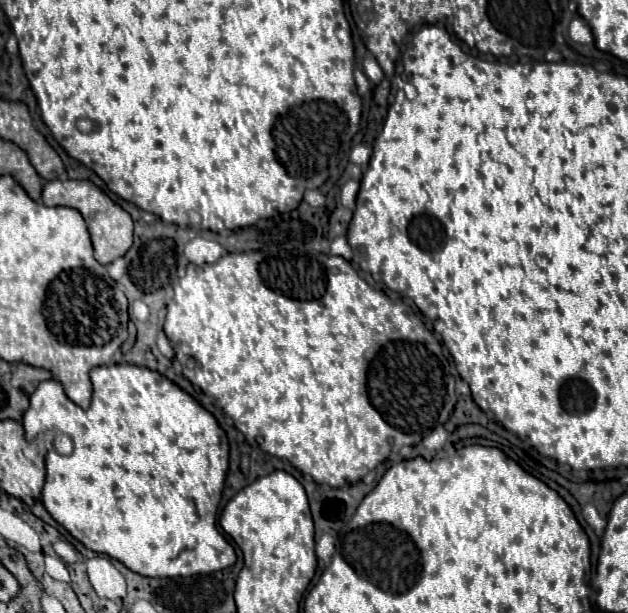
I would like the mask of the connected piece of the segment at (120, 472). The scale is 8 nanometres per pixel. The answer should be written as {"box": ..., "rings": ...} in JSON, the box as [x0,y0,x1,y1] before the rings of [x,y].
{"box":[23,364,237,578],"rings":[[[113,364],[113,366],[97,366],[90,372],[90,380],[93,384],[91,406],[87,410],[81,410],[77,404],[73,404],[65,392],[59,380],[45,380],[37,386],[37,390],[31,396],[29,410],[23,414],[23,428],[27,438],[35,438],[37,434],[45,430],[59,430],[67,434],[73,440],[73,452],[69,456],[61,456],[55,450],[51,450],[45,458],[47,464],[47,480],[43,486],[43,504],[47,512],[79,542],[83,542],[89,550],[107,554],[119,562],[123,562],[129,570],[141,574],[141,576],[151,576],[151,578],[175,578],[175,576],[193,576],[193,574],[205,574],[205,572],[217,572],[223,570],[231,564],[235,564],[237,556],[233,546],[225,540],[225,536],[217,530],[217,508],[221,502],[221,492],[223,492],[223,482],[225,474],[229,468],[229,440],[225,430],[217,424],[215,416],[207,412],[191,394],[181,390],[175,382],[165,378],[163,374],[135,366],[135,364]]]}

